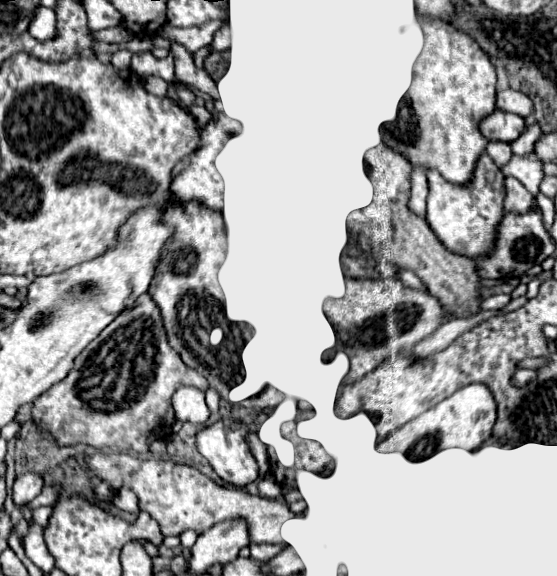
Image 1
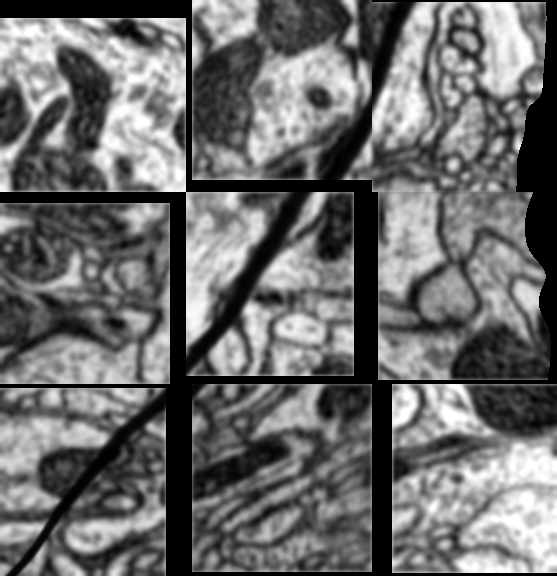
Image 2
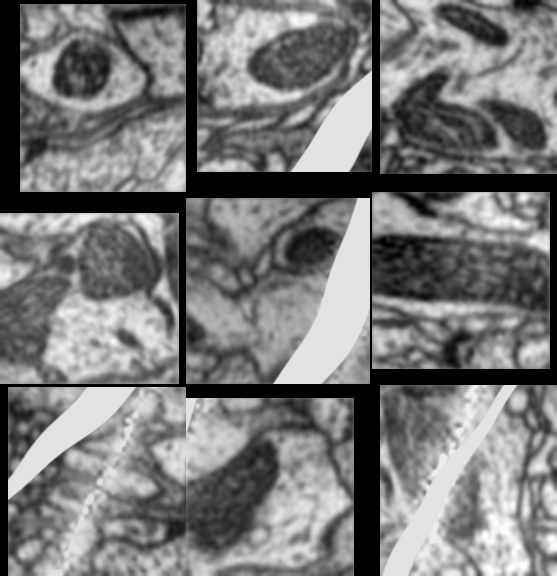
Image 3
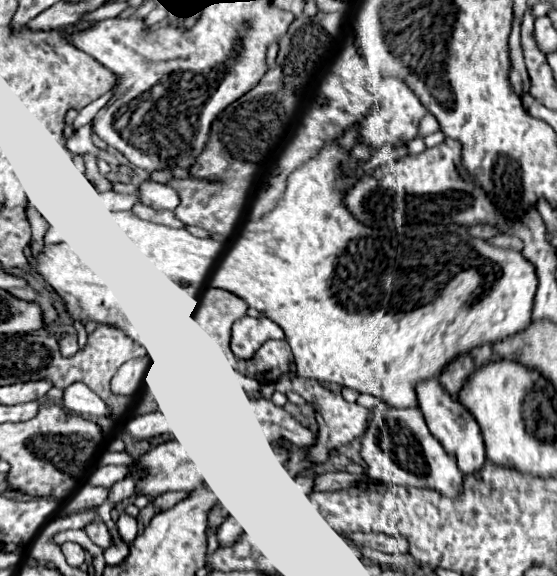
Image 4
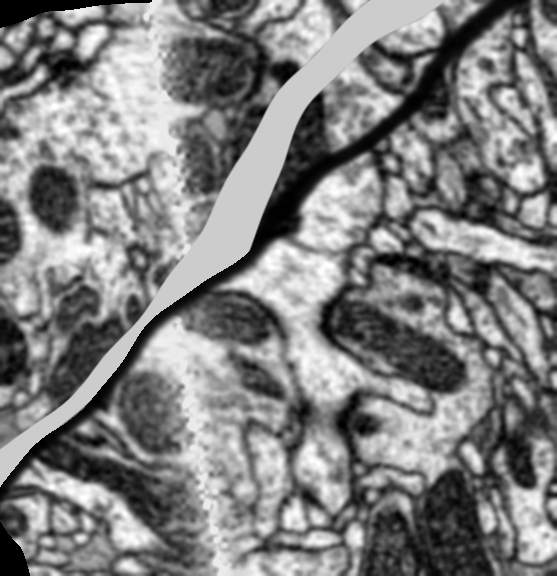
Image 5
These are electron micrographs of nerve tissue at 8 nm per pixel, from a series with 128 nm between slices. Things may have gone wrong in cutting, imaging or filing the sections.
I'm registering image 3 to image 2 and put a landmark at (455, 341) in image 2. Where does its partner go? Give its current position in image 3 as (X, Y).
(329, 574)

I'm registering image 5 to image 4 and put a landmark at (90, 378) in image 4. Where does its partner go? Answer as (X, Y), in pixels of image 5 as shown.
(439, 448)

